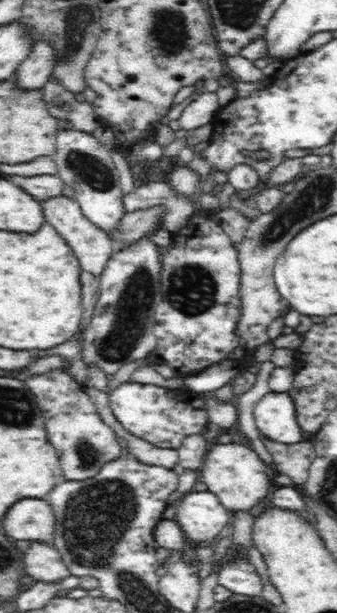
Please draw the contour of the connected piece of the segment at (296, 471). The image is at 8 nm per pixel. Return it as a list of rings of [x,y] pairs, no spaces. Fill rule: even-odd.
[[[261,435],[266,449],[273,455],[273,466],[281,473],[288,474],[293,485],[301,486],[309,476],[309,466],[316,457],[313,443],[306,438],[295,444],[280,444]]]

